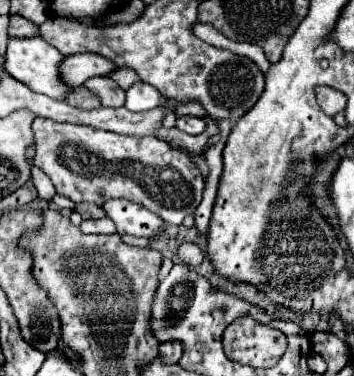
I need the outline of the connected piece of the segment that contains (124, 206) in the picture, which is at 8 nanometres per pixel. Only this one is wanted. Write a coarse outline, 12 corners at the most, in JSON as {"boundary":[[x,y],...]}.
{"boundary":[[130,202],[102,206],[120,234],[158,238],[166,222]]}

